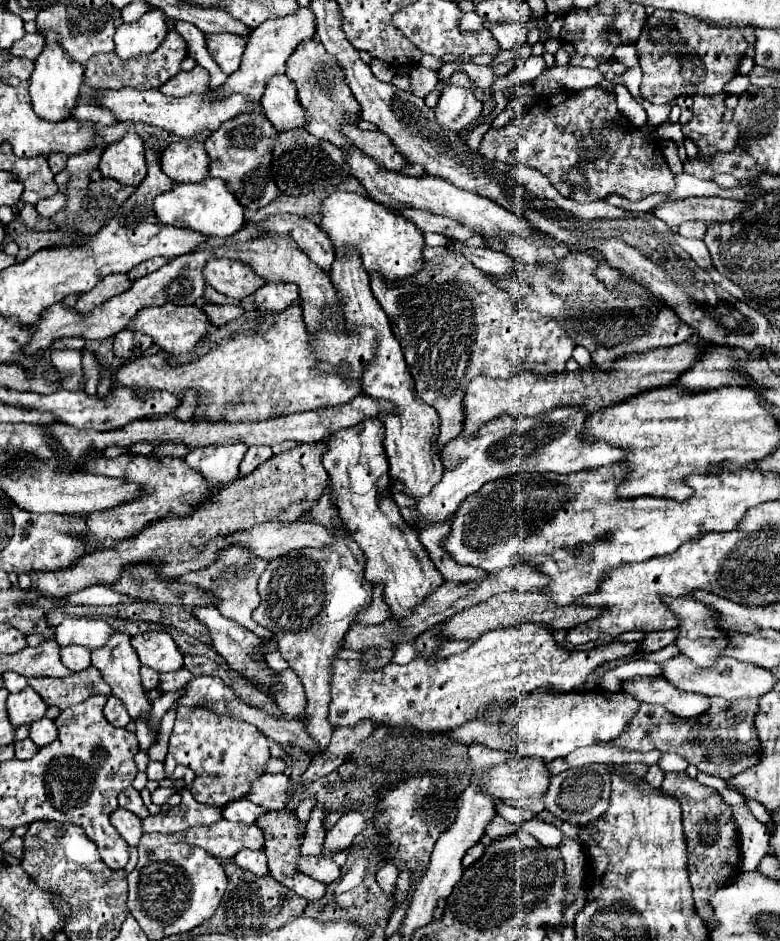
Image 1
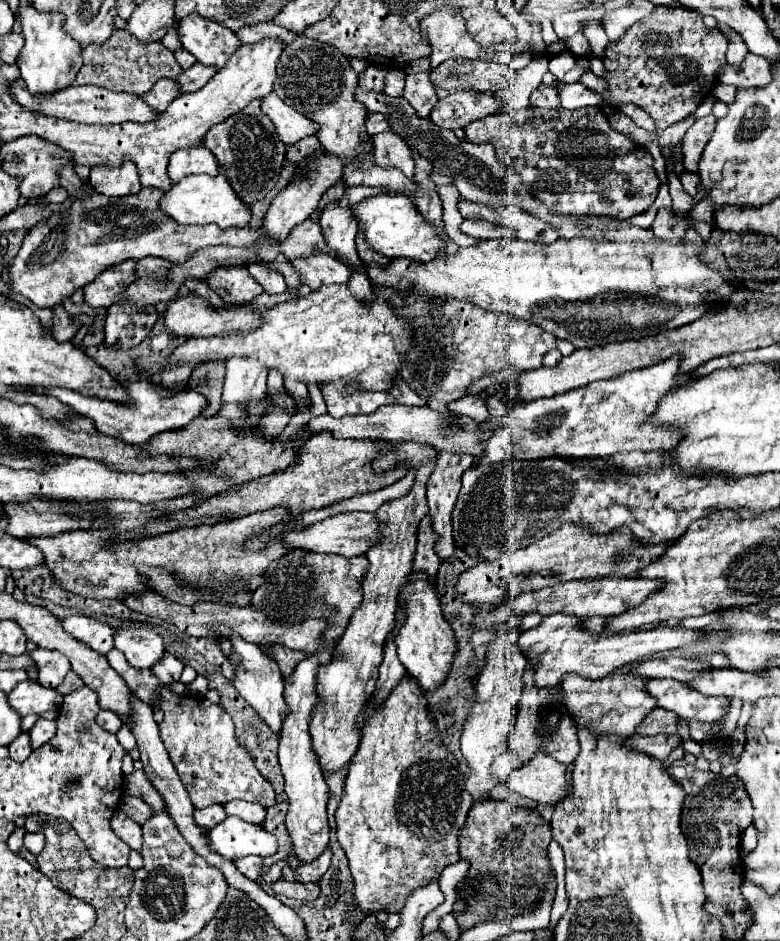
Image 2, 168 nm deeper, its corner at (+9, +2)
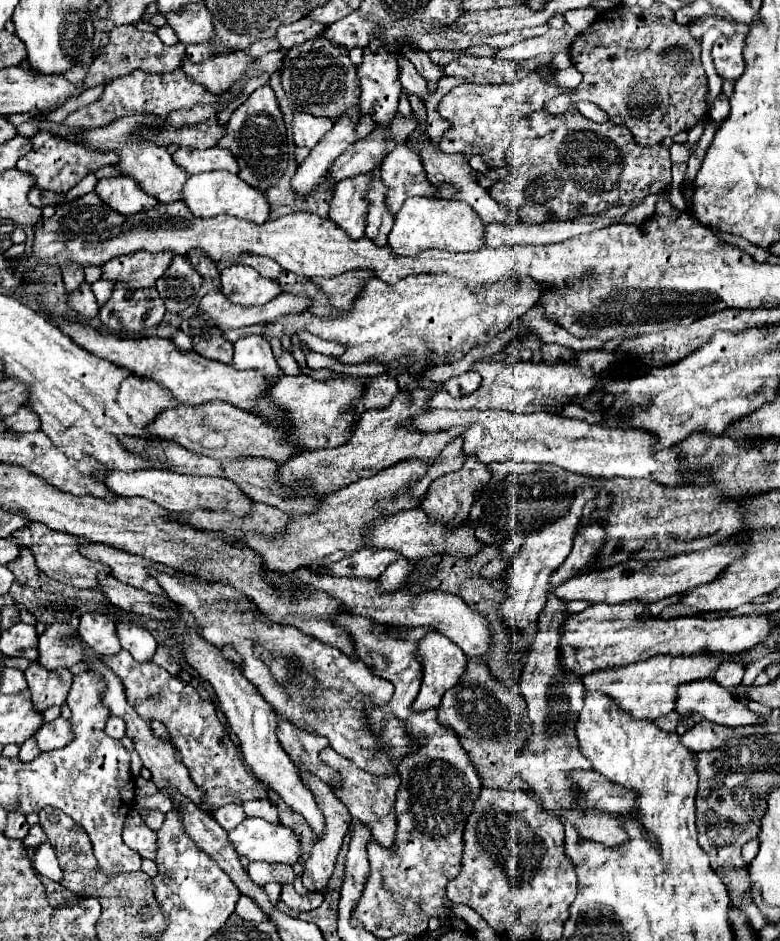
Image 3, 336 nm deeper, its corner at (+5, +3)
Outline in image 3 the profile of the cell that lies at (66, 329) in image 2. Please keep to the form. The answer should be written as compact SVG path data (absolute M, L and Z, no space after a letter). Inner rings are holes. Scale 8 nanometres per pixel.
M81 283L69 295L69 307L73 311L77 311L81 317L95 317L99 313L99 305L97 305L97 299L95 299L89 283Z

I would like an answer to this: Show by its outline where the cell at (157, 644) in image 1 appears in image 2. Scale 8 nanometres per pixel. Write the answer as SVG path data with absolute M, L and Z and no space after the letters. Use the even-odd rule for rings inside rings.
M145 626L137 630L119 630L115 634L115 648L121 650L129 664L137 668L153 668L165 654L163 638Z

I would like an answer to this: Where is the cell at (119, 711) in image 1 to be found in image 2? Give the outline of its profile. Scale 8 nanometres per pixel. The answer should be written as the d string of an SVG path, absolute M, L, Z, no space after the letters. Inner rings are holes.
M99 710L99 714L97 714L97 724L99 724L101 728L105 728L107 732L113 732L113 734L123 726L121 718L119 718L117 714L113 714L111 710Z

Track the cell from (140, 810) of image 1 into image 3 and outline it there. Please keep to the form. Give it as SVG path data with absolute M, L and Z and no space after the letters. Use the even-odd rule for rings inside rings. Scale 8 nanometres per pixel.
M145 809L145 811L141 811L141 817L143 817L143 821L145 821L153 831L157 831L159 825L163 825L163 821L165 821L165 813L155 811L155 809Z

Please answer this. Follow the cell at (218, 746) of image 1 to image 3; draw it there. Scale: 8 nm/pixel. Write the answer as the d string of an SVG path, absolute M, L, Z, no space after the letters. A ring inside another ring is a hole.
M119 651L113 657L101 657L101 661L121 679L129 705L133 705L143 719L159 719L167 725L173 745L181 751L183 765L189 769L193 783L205 791L205 809L215 811L229 803L267 797L267 787L249 771L249 767L245 767L239 749L215 713L215 705L203 701L191 683L169 675L153 661L139 663L127 651Z

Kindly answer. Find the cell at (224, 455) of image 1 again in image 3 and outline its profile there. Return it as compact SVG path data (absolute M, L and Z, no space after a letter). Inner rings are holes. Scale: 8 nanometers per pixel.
M247 335L235 341L235 369L257 369L265 377L277 379L277 361L273 357L271 345L263 335Z

